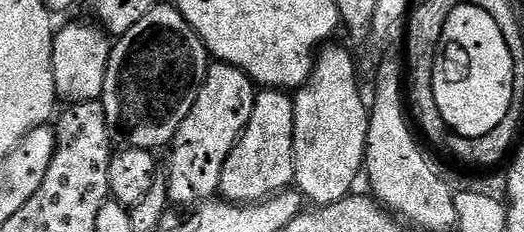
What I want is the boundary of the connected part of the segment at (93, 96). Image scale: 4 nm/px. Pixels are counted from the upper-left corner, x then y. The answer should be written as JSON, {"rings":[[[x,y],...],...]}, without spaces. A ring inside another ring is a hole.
{"rings":[[[72,22],[61,30],[59,27],[52,39],[54,88],[57,99],[64,104],[95,102],[104,93],[106,68],[114,42],[103,26],[88,22]]]}

